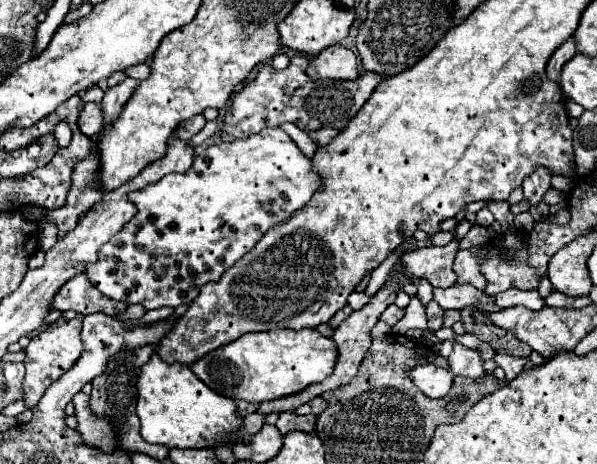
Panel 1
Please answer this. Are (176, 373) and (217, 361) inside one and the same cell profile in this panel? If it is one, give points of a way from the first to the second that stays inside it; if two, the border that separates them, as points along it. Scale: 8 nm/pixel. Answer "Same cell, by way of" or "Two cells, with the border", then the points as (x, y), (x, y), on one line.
Two cells, with the border (191, 367), (192, 372), (208, 388), (211, 388), (220, 396), (226, 396), (226, 398), (236, 401)

